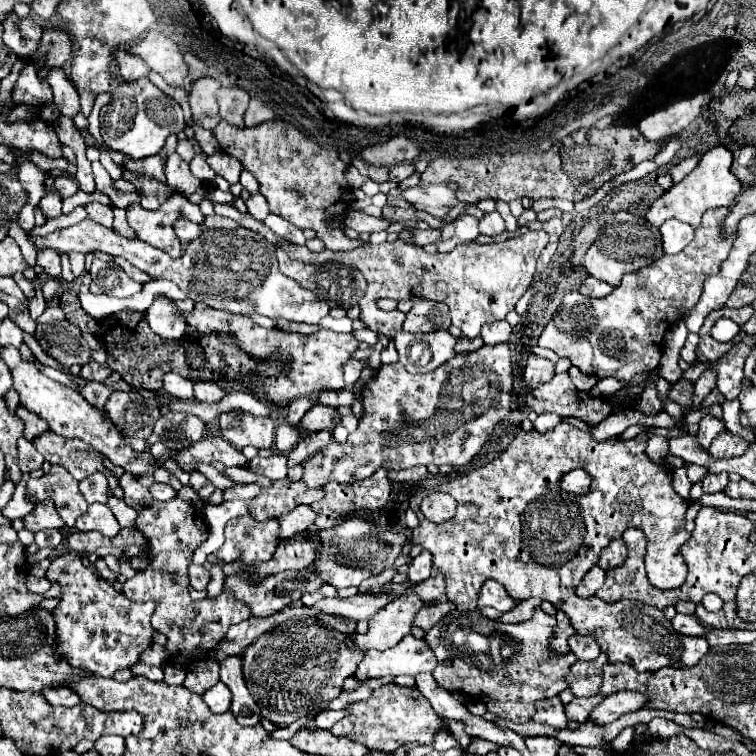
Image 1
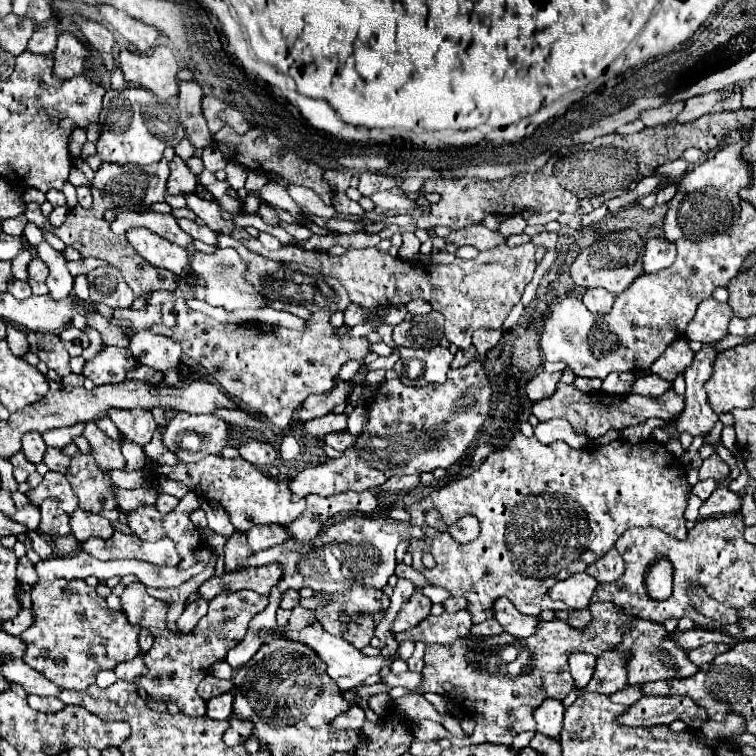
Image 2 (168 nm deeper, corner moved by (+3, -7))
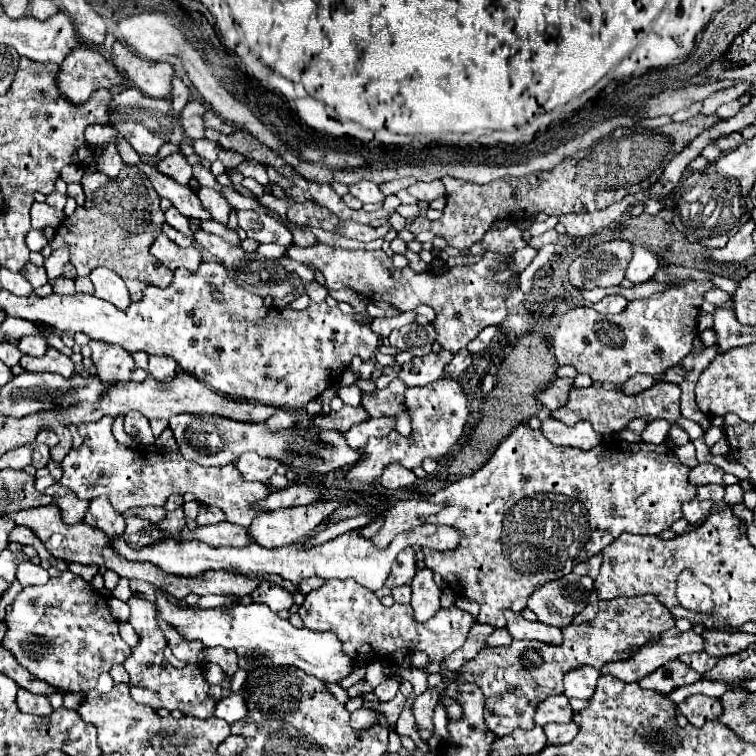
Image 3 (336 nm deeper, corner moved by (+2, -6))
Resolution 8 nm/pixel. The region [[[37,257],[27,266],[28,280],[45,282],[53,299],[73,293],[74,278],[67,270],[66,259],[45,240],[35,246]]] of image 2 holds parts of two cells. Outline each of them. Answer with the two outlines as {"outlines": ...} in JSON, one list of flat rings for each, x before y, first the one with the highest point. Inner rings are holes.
{"outlines":[[[45,240,35,246,37,257,48,267,45,284,53,299,60,300,73,293,74,278,67,270,66,259]],[[38,257,32,258,32,261,27,266,28,271,28,280,45,282,49,274,48,267,45,266,45,263,41,262]]]}

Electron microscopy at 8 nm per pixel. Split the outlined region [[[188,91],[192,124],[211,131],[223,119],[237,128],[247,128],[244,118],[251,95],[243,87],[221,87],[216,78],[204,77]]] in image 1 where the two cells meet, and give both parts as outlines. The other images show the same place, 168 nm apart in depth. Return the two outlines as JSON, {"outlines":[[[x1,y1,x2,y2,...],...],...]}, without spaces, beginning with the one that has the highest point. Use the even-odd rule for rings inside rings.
{"outlines":[[[213,77,200,78,191,85,188,91,192,124,211,131,221,122,216,98,219,88,220,81]],[[221,87,216,91,219,114,223,120,237,128,247,128,244,118,250,103,251,95,243,87]]]}

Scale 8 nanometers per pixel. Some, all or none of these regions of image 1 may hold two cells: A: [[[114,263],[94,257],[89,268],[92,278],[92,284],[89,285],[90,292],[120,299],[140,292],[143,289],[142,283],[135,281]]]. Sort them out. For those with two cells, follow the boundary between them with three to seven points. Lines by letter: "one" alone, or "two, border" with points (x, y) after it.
A: one

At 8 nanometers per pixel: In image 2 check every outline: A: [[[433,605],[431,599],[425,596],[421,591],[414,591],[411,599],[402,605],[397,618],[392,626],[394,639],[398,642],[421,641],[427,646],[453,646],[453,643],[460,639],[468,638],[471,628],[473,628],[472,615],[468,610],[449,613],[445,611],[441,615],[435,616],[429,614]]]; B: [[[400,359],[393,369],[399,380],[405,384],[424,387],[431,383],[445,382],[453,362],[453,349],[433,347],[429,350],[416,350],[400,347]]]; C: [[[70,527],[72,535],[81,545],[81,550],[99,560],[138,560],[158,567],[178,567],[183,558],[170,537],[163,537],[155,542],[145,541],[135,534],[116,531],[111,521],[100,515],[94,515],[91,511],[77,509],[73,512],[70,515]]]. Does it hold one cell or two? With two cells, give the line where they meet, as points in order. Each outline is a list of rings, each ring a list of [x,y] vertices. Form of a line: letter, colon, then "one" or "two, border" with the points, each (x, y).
A: two, border (430, 614), (414, 626), (394, 634)
B: one
C: two, border (116, 531), (107, 539), (90, 537), (81, 545)

